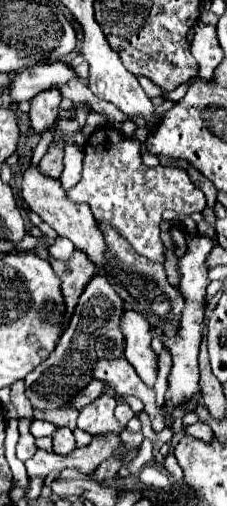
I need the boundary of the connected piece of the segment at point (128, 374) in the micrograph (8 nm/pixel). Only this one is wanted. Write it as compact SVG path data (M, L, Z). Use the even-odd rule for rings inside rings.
M123 357L99 359L93 367L93 379L103 381L109 387L113 387L117 395L133 395L141 399L145 405L145 413L151 419L151 429L155 433L161 433L167 427L167 423L161 419L163 409L155 407L155 391L143 385L143 381L139 381L139 375L131 367L131 363L127 363Z

